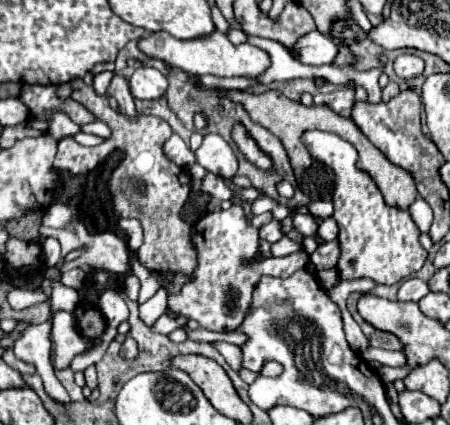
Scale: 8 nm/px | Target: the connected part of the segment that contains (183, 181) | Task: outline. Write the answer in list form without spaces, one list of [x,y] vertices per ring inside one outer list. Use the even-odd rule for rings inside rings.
[[[73,80],[71,84],[71,98],[79,100],[79,104],[87,104],[91,112],[97,112],[97,118],[105,122],[113,134],[93,148],[77,144],[71,136],[63,138],[59,142],[59,152],[53,164],[55,170],[81,176],[91,172],[97,162],[101,162],[115,148],[125,150],[125,158],[111,172],[107,188],[111,194],[111,204],[115,204],[115,214],[121,218],[137,218],[143,224],[145,244],[139,250],[139,262],[153,270],[175,270],[185,274],[193,272],[197,266],[197,254],[191,244],[191,226],[181,220],[181,208],[191,192],[191,174],[163,154],[163,144],[173,134],[173,130],[165,120],[155,116],[139,116],[137,122],[133,122],[113,110],[107,102],[107,96],[97,96],[93,86],[87,86],[83,80]]]

